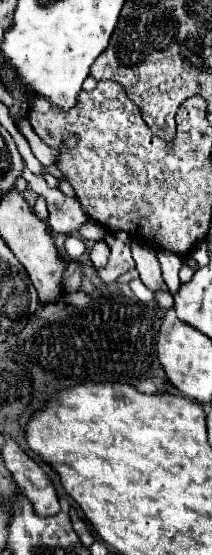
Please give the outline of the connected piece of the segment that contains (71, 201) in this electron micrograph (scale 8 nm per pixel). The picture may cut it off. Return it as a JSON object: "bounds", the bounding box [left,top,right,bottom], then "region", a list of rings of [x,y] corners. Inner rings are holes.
{"bounds":[23,168,89,234],"region":[[[23,168],[23,178],[29,182],[33,192],[37,192],[47,200],[49,226],[53,228],[53,232],[61,232],[61,234],[75,232],[85,220],[89,220],[83,214],[83,208],[77,198],[67,198],[57,188],[55,190],[49,188],[47,182],[41,176],[35,176],[29,168]]]}

